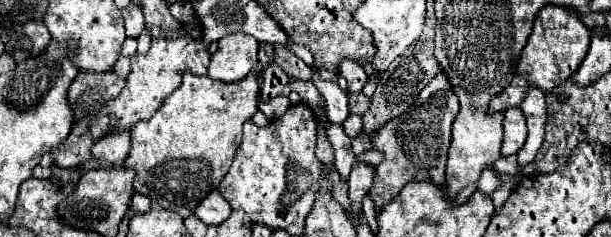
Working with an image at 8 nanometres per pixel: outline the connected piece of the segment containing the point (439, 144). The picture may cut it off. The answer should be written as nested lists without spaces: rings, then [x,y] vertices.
[[[441,72],[421,90],[417,100],[397,118],[375,128],[369,136],[371,148],[383,152],[383,162],[375,168],[375,180],[369,196],[375,202],[379,214],[407,182],[431,182],[441,186],[445,182],[445,160],[451,142],[451,124],[459,112],[459,100],[447,84],[447,76]]]

